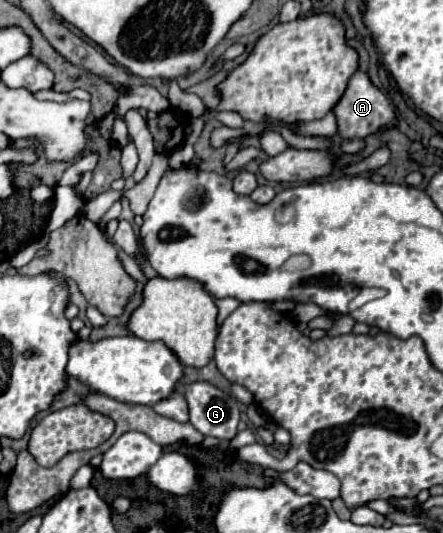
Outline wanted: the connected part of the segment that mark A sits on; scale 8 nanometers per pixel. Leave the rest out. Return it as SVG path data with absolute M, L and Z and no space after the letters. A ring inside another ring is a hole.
M360 70L350 78L344 96L342 96L340 102L334 106L334 114L336 114L336 118L338 118L338 134L346 138L346 144L342 146L342 150L348 152L348 154L354 154L354 152L358 152L358 150L364 146L364 136L376 132L380 126L392 128L392 126L396 124L394 106L392 106L390 100L370 82L368 74L360 72Z

